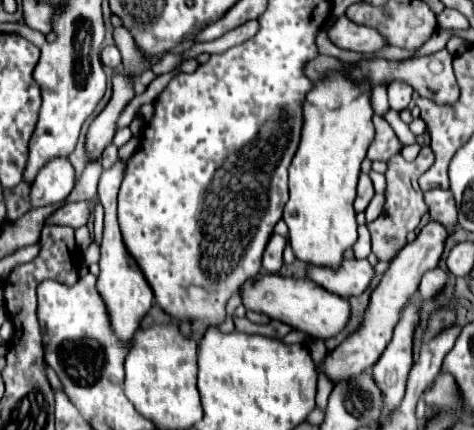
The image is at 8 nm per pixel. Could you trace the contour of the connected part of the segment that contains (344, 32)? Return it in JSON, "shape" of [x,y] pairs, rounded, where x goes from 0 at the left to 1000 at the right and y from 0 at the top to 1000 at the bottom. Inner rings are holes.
{"shape":[[[717,37],[705,51],[705,60],[692,70],[692,84],[709,107],[764,126],[789,126],[819,107],[814,88],[793,65],[743,56],[730,37]]]}

